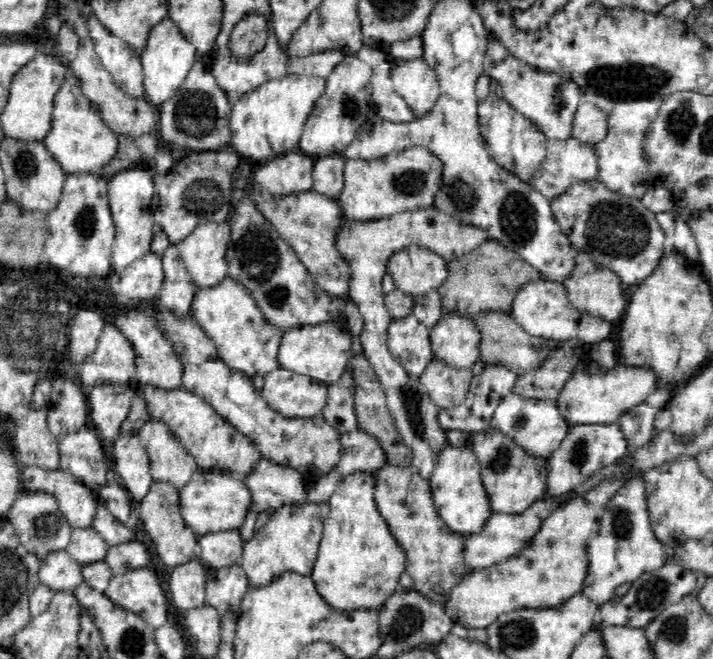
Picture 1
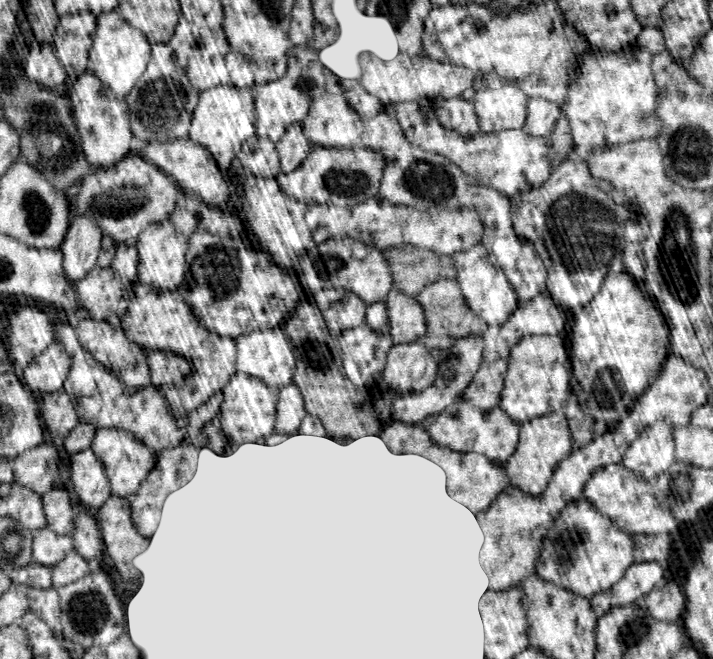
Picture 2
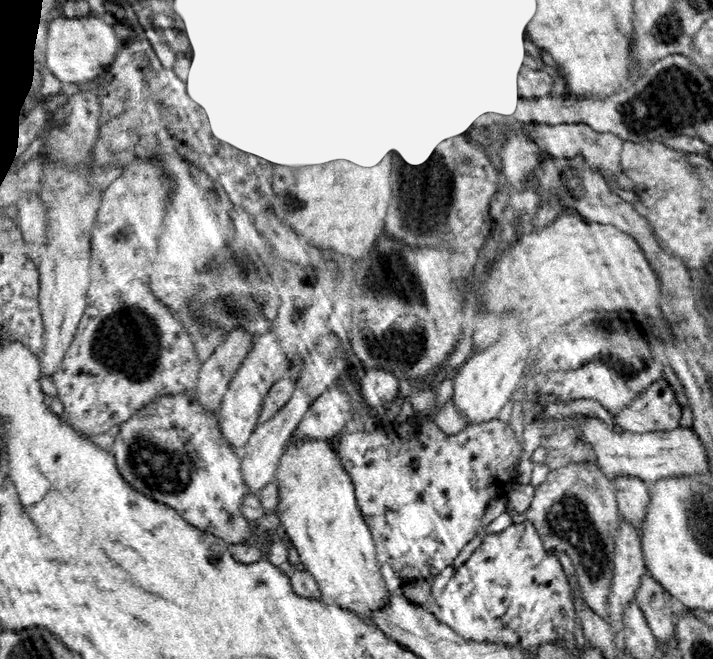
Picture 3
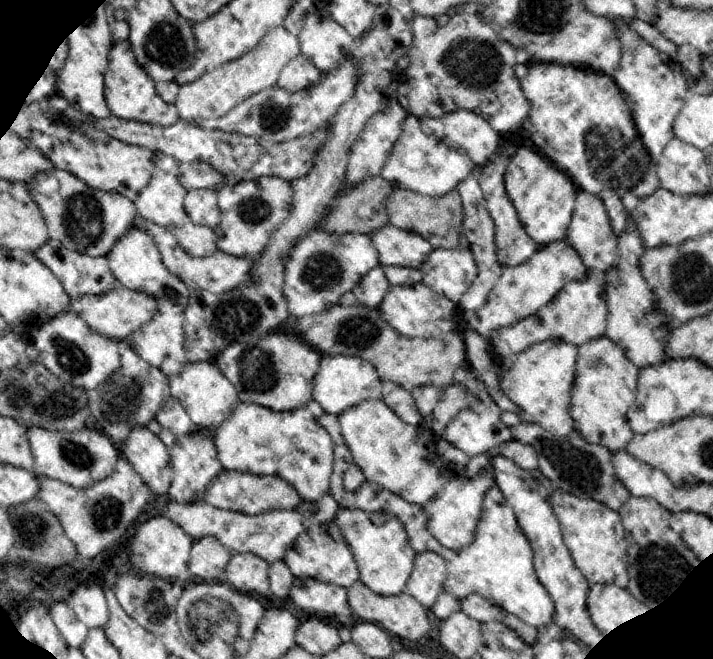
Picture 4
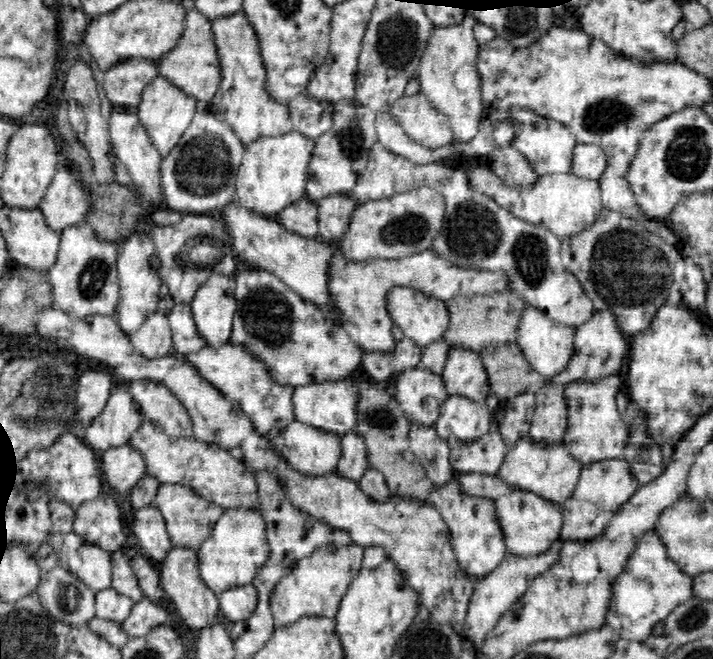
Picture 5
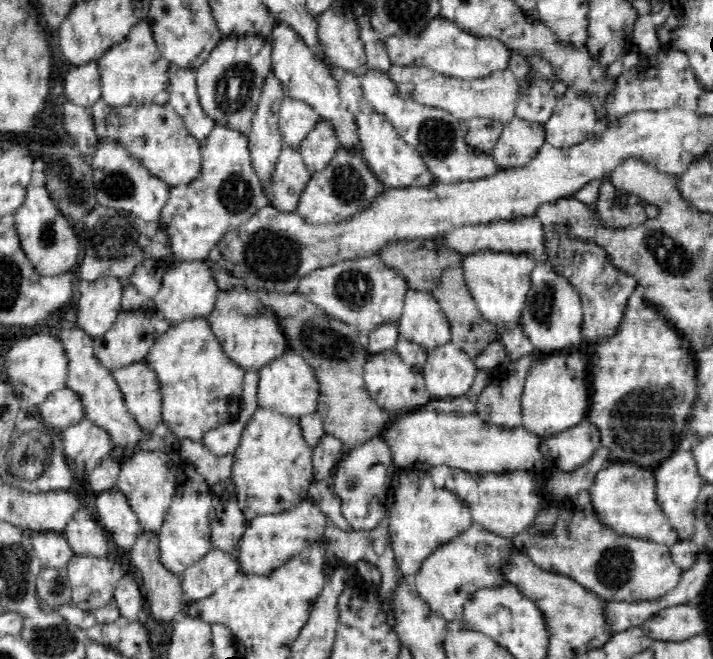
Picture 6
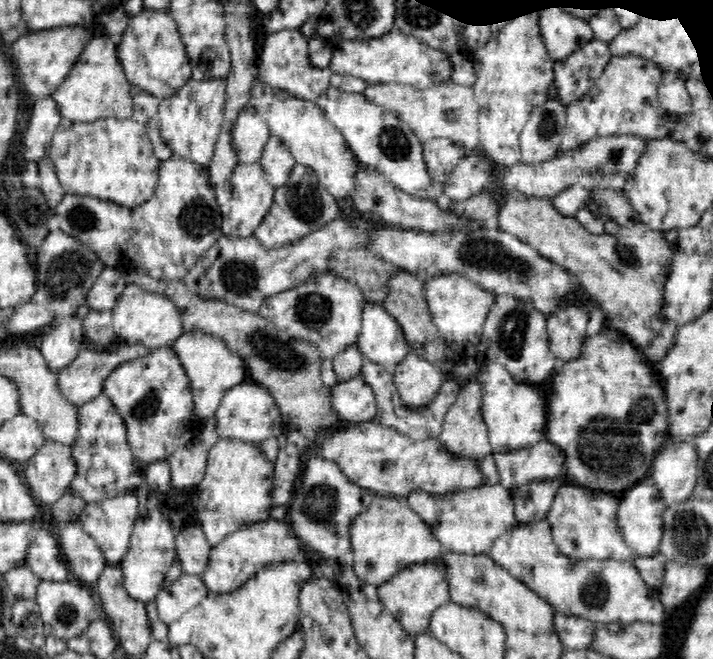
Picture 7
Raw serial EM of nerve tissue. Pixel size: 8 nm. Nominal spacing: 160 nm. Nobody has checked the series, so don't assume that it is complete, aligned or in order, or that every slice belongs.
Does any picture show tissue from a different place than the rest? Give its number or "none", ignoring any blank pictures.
3

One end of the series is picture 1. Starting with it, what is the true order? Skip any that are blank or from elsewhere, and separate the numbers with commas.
1, 5, 2, 4, 6, 7

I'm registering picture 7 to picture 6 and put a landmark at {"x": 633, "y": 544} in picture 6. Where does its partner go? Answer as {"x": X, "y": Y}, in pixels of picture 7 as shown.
{"x": 606, "y": 558}

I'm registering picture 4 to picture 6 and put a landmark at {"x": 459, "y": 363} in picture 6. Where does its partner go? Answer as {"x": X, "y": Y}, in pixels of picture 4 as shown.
{"x": 447, "y": 255}

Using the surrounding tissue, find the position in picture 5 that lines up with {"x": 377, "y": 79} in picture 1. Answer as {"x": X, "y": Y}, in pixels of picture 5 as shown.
{"x": 381, "y": 124}

